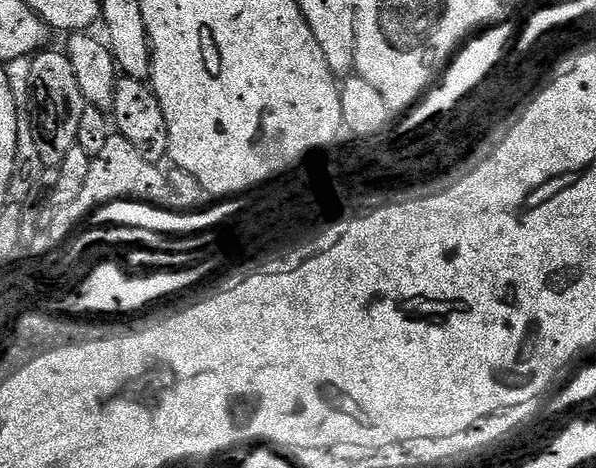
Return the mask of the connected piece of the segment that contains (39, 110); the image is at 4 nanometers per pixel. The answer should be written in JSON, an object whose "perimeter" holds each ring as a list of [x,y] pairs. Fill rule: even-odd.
{"perimeter":[[[41,50],[31,57],[30,86],[32,87],[32,129],[34,142],[38,142],[38,154],[49,168],[59,168],[62,158],[76,145],[78,121],[86,107],[82,90],[78,90],[78,78],[74,78],[72,60],[63,51]]]}

